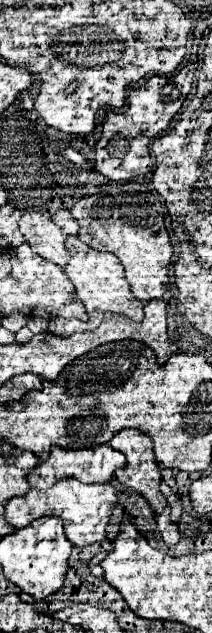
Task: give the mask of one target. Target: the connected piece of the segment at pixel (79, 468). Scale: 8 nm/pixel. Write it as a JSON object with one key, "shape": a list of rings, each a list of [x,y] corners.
{"shape":[[[98,445],[90,449],[80,449],[80,451],[62,451],[60,447],[52,447],[52,455],[28,473],[28,483],[30,487],[40,491],[50,489],[56,481],[66,477],[74,477],[82,483],[108,483],[114,477],[114,471],[124,465],[126,465],[126,457],[120,451],[112,449],[110,445]]]}

